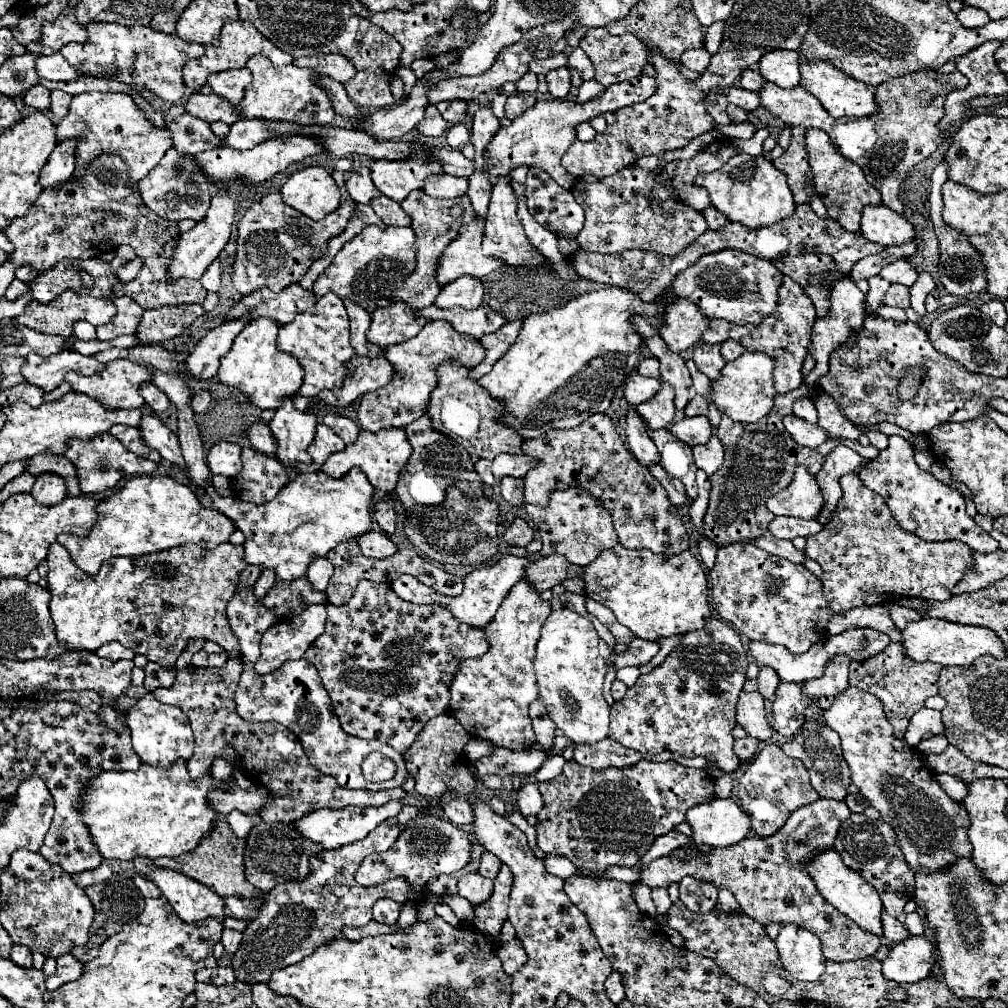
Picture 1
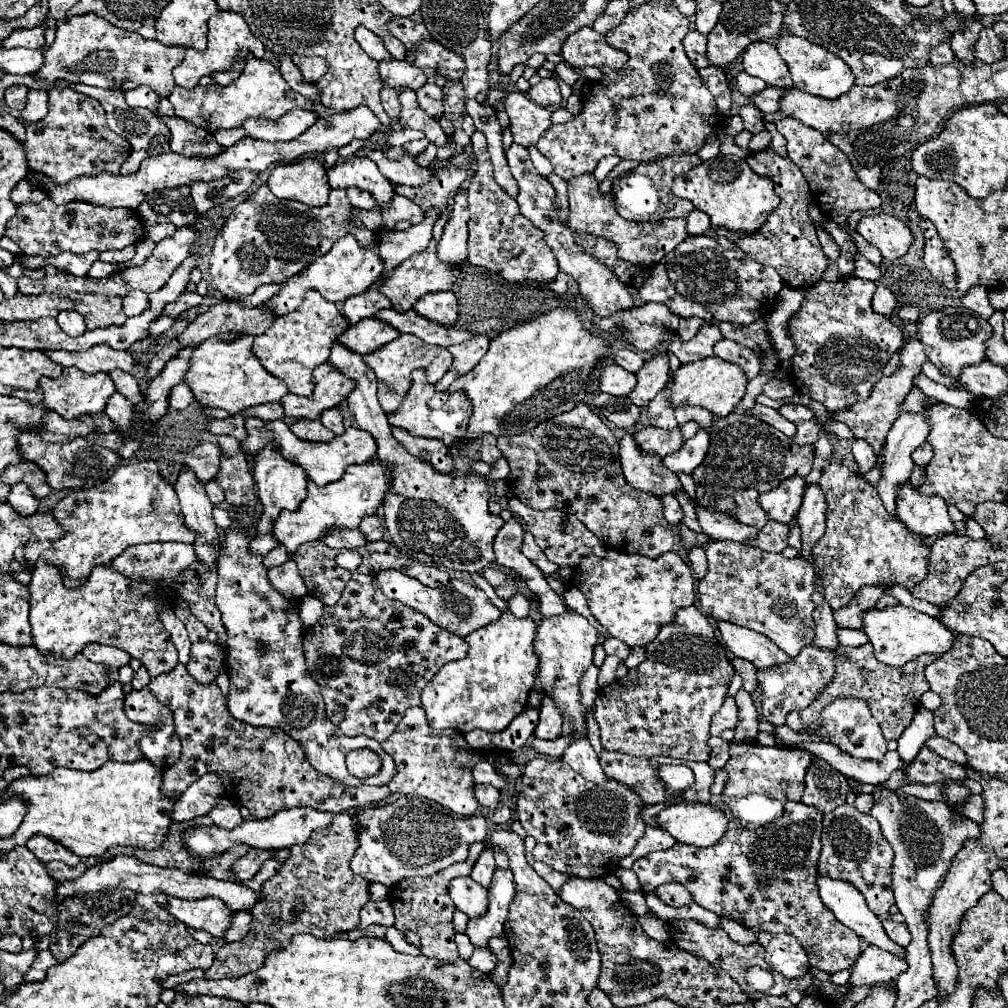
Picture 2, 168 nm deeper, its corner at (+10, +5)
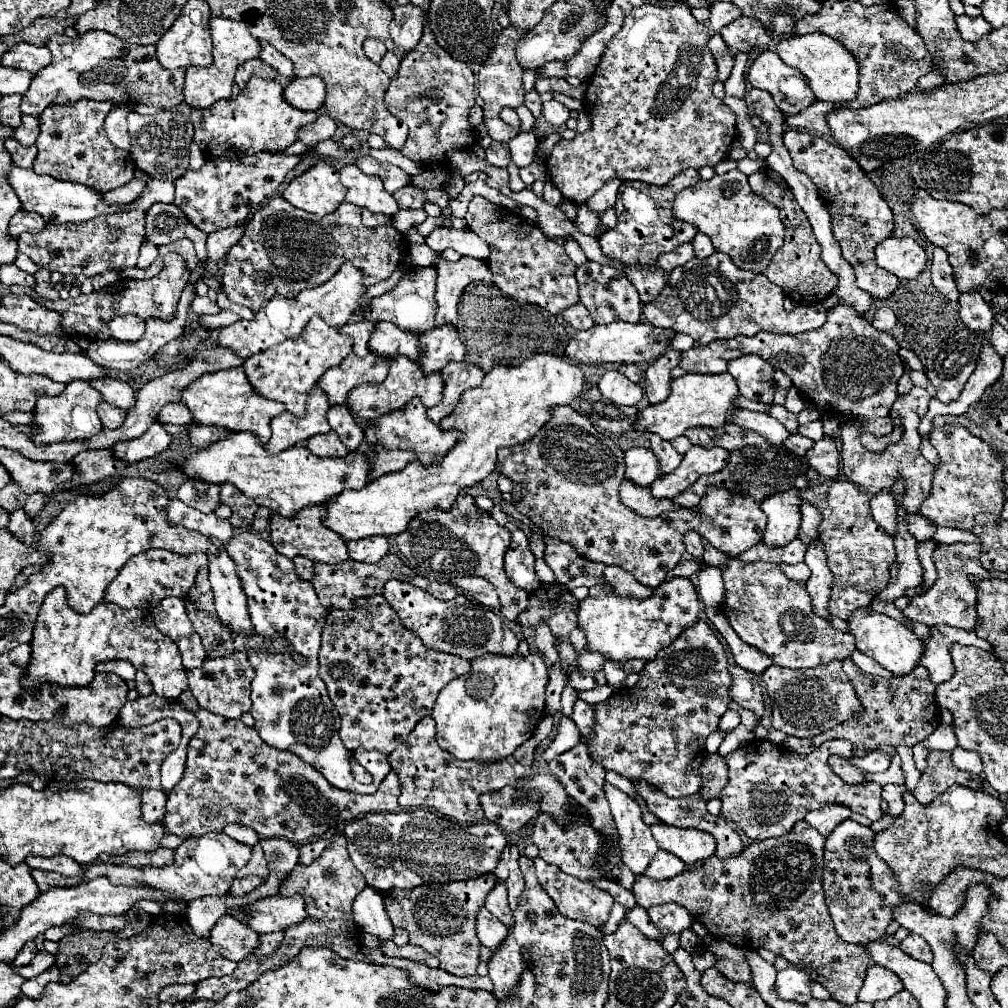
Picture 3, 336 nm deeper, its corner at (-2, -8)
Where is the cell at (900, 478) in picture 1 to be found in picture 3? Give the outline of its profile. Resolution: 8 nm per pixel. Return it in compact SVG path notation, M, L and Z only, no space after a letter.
M911 513L911 515L905 517L905 521L907 521L907 529L909 529L909 533L911 533L917 541L927 541L927 539L933 537L933 531L935 531L933 523L925 521L921 515Z

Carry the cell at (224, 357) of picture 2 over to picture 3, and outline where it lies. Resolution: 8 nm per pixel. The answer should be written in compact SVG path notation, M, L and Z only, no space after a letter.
M241 367L207 373L205 377L199 377L197 381L193 381L193 385L189 385L189 389L185 389L185 393L181 393L181 403L191 411L193 421L205 425L217 425L233 433L237 431L255 433L263 445L271 437L271 427L269 427L271 419L285 411L285 407L277 405L277 401L269 401L253 393L253 387L249 385Z

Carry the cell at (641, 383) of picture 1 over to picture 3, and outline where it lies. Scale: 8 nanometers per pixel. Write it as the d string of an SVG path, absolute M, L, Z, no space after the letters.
M605 371L603 377L597 383L603 397L617 405L637 405L643 397L641 385L631 383L627 377L623 377L619 371Z

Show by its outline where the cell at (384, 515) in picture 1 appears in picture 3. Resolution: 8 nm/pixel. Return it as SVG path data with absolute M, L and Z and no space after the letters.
M367 537L361 541L345 541L349 557L359 563L377 563L387 555L389 545L385 537Z

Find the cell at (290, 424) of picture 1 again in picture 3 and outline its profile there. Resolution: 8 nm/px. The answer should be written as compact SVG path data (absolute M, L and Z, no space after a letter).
M309 505L305 509L301 509L297 513L297 517L293 519L287 519L287 517L281 517L279 513L273 513L271 519L269 519L269 535L271 535L271 545L287 555L287 557L297 557L297 555L303 555L303 557L309 557L311 561L319 561L319 563L331 563L331 565L337 565L341 561L347 561L349 559L349 553L345 549L345 541L341 539L341 535L337 535L335 531L327 529L323 525L323 517L325 517L325 509L319 507L319 505Z

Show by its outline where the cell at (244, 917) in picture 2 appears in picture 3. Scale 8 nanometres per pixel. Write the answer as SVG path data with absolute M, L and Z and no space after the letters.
M265 933L265 935L261 935L261 941L259 941L259 947L255 949L255 953L271 955L273 951L277 951L281 941L283 941L283 933Z

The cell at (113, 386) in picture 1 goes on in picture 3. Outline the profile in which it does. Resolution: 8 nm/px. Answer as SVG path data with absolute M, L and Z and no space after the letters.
M71 381L67 383L61 395L39 397L33 409L33 425L35 425L33 443L43 445L57 441L81 441L97 435L103 429L95 411L99 403L101 403L101 393L97 393L91 385L87 385L87 381Z

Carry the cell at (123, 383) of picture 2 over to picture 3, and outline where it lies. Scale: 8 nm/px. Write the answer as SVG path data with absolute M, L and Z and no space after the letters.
M103 377L103 379L89 381L89 385L95 387L101 393L101 399L111 405L117 405L121 409L129 409L133 405L133 389L119 379Z

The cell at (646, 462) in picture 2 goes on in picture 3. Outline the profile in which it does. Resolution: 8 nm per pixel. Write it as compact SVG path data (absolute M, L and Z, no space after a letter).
M629 481L621 483L619 501L641 517L657 517L665 511L681 509L673 505L673 501L653 501L653 497L649 497L649 489L637 489L637 485L629 485Z

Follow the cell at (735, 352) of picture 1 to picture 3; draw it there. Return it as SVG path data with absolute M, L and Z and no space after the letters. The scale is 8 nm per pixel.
M745 355L739 359L729 361L731 377L737 383L739 395L757 401L757 403L773 403L775 381L773 381L773 367L757 355Z

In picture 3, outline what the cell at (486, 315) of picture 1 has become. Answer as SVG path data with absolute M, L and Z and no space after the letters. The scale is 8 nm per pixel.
M377 323L367 345L369 345L369 351L379 357L393 359L393 357L405 355L413 361L417 359L417 353L419 353L417 339L419 339L417 335L409 331L401 331L393 323Z

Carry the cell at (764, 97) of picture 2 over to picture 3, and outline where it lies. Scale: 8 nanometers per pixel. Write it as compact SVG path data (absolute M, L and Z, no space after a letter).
M817 101L817 103L813 103L811 109L805 109L805 113L799 113L797 117L787 117L785 125L813 133L813 135L827 137L831 133L829 125L827 125L827 113L831 113L833 109L835 109L833 103Z

